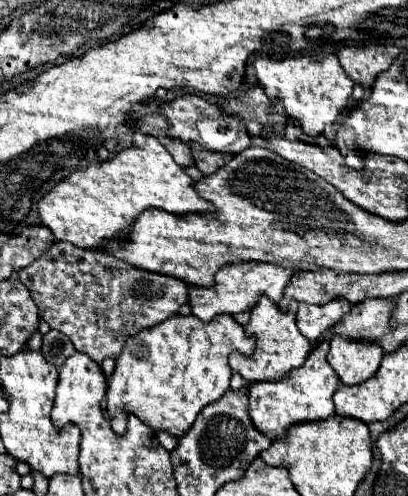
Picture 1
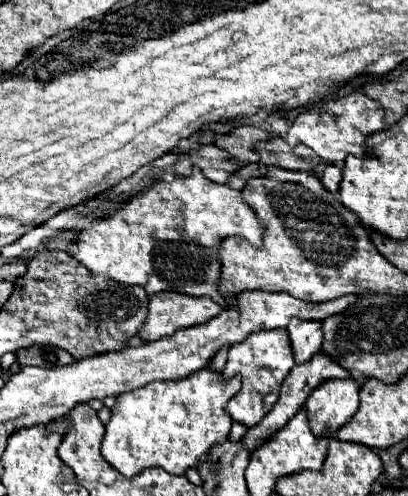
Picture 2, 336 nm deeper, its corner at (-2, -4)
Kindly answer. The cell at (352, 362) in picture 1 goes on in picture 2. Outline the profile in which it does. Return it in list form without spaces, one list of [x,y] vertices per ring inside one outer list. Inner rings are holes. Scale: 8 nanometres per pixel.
[[[347,380],[323,382],[307,400],[307,418],[317,438],[337,432],[359,408],[359,384]]]

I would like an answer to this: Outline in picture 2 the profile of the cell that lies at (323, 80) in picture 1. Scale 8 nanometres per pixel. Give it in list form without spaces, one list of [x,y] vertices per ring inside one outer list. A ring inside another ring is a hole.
[[[357,90],[345,98],[318,103],[316,108],[300,113],[295,118],[293,126],[289,128],[287,144],[291,148],[295,148],[297,144],[305,144],[311,150],[315,150],[321,160],[335,164],[335,162],[343,162],[349,154],[357,158],[365,158],[369,154],[365,146],[365,138],[375,132],[381,132],[383,128],[387,128],[383,106],[379,106],[379,102],[373,102],[363,92]],[[325,105],[327,106],[324,108]]]

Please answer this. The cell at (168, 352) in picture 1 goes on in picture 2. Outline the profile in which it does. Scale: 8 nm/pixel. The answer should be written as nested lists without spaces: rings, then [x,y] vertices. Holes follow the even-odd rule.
[[[203,368],[201,372],[191,374],[183,380],[170,382],[151,382],[143,388],[125,392],[117,396],[117,404],[111,408],[111,420],[105,424],[105,438],[101,444],[103,458],[125,478],[133,478],[141,474],[145,468],[163,468],[169,474],[185,476],[189,468],[205,462],[209,450],[229,436],[231,418],[227,418],[225,404],[241,390],[241,378],[233,378],[227,382],[221,374]]]

